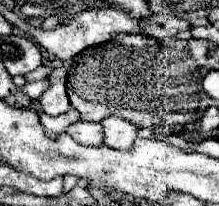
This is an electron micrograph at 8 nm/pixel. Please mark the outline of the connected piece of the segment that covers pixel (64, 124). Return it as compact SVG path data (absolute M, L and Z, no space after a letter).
M69 110L65 116L49 116L49 114L41 114L41 124L47 132L49 138L59 138L71 124L79 122L79 112L77 110Z

